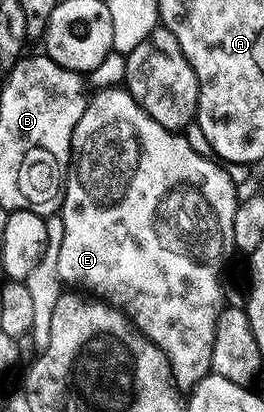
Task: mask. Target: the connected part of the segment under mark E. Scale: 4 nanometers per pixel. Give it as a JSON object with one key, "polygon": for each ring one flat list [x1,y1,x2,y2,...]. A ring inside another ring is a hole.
{"polygon":[[126,88,103,89,100,93,90,94,81,119,77,119,77,127,73,127,71,140,71,167,67,177,65,192,61,198,61,214,64,221,61,251,58,256,58,274,62,284,67,287,78,287,90,291,96,298,106,304,114,305,119,312,141,330,159,350,166,355,171,364,175,386,180,391,189,391,206,373,211,372,213,363,213,335,217,327,219,312,225,307,223,289,219,286,219,276,223,273,223,264,227,256,235,249,233,237,234,213,237,211,240,198,235,198,237,185,232,181,218,160,210,156,202,157,189,142,183,138,182,132,161,127,157,119,153,119,133,99]]}

